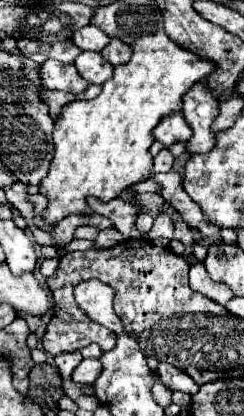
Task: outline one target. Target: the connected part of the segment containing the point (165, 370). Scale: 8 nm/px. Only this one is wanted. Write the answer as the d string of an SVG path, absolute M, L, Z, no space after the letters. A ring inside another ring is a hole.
M166 362L158 364L158 374L160 374L162 384L166 384L170 390L180 390L180 392L186 392L186 394L196 394L198 388L200 388L186 372L182 372L176 366L166 364Z

